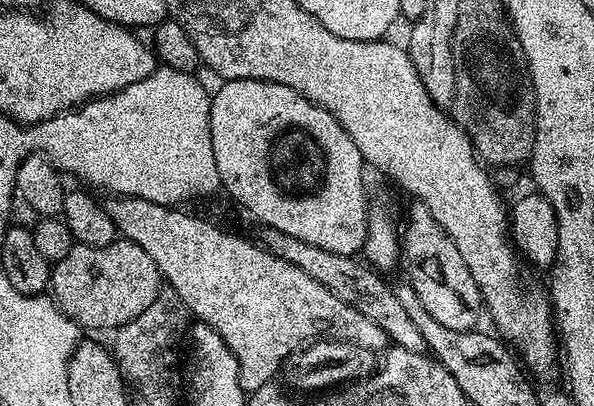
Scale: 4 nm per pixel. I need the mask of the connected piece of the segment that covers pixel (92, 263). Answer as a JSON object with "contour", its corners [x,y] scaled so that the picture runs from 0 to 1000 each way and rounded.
{"contour":[[[197,591],[177,606],[136,606],[125,601],[118,621],[91,648],[84,665],[84,724],[111,778],[126,788],[130,803],[148,813],[184,813],[194,818],[219,788],[239,778],[273,719],[269,665],[232,601]]]}

